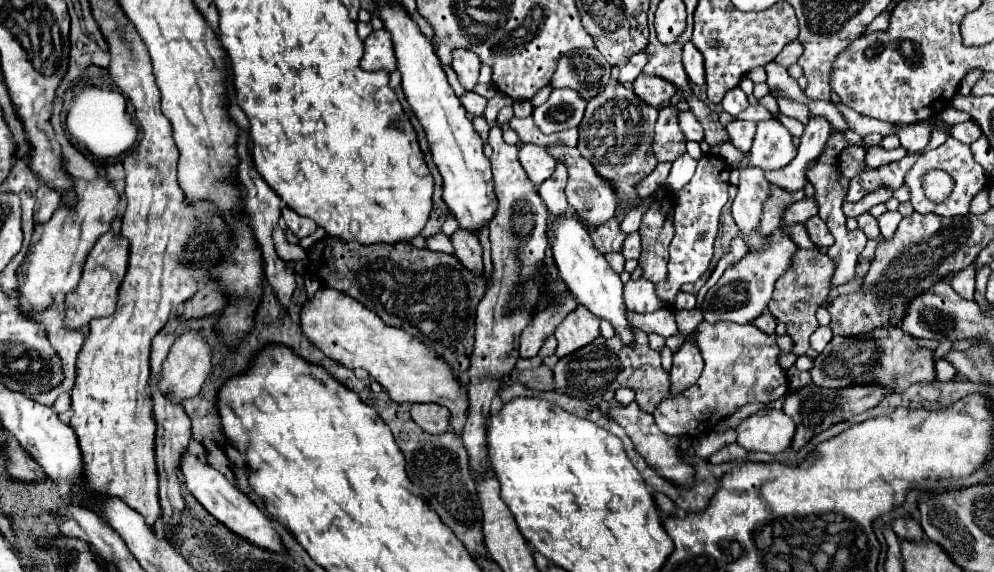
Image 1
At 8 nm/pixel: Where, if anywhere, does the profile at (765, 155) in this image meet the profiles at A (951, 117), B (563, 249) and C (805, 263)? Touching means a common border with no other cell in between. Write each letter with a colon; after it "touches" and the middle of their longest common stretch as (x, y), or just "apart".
A: apart
B: apart
C: apart

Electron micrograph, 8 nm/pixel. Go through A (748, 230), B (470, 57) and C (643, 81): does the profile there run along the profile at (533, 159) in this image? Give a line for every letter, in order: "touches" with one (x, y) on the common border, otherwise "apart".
A: apart
B: apart
C: apart

